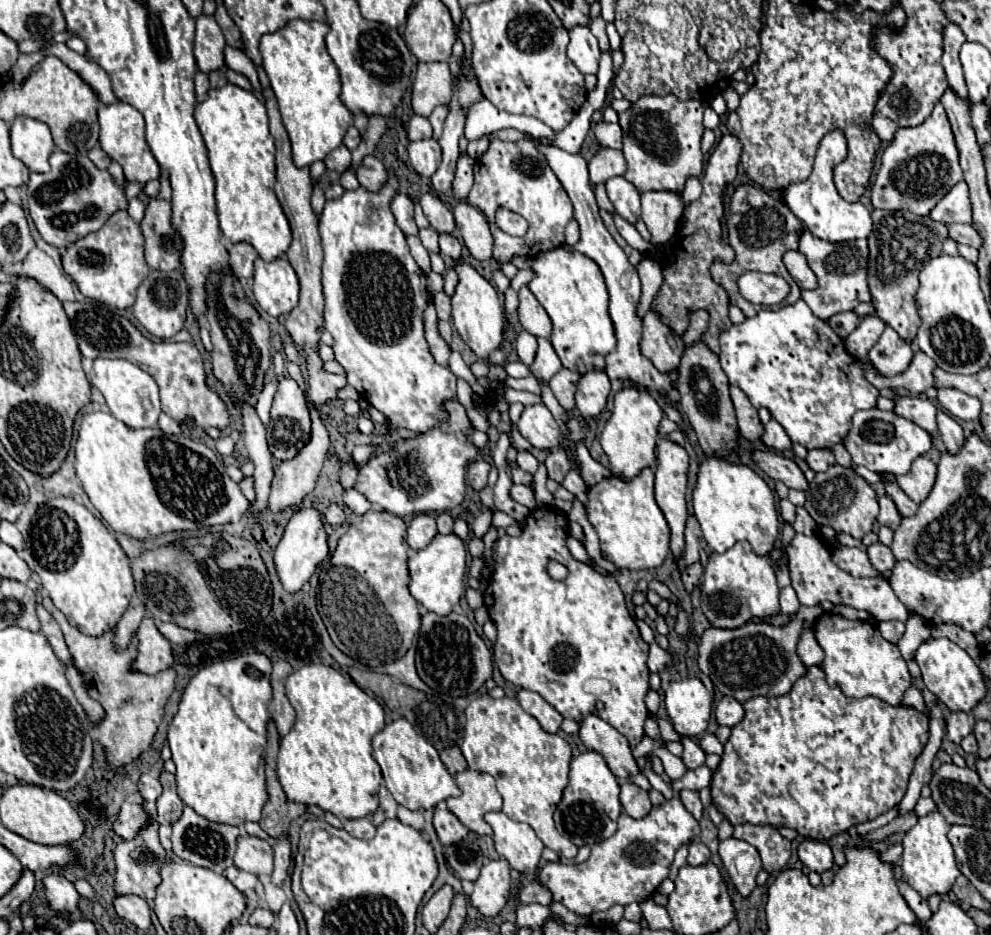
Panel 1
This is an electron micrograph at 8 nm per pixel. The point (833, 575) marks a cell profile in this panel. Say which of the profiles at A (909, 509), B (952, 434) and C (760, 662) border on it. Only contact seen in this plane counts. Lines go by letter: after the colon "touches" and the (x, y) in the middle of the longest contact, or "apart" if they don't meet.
A: apart
B: apart
C: touches (809, 606)

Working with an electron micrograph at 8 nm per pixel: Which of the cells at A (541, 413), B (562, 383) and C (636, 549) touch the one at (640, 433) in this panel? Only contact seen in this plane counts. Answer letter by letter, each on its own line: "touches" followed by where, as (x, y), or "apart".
A: apart
B: apart
C: touches (635, 473)

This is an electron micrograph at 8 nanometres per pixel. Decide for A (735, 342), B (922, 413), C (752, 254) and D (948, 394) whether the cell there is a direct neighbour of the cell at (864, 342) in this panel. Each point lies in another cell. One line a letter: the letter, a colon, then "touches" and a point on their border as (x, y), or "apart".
A: touches (850, 352)
B: apart
C: apart
D: apart

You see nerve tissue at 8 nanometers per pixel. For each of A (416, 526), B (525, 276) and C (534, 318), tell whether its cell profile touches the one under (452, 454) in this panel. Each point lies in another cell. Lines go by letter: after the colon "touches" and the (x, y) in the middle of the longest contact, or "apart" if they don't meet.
A: touches (422, 513)
B: apart
C: apart

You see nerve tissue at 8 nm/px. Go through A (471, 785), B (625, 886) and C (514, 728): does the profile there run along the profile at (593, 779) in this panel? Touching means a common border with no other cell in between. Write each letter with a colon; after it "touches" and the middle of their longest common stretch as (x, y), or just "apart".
A: apart
B: touches (611, 835)
C: touches (563, 834)

